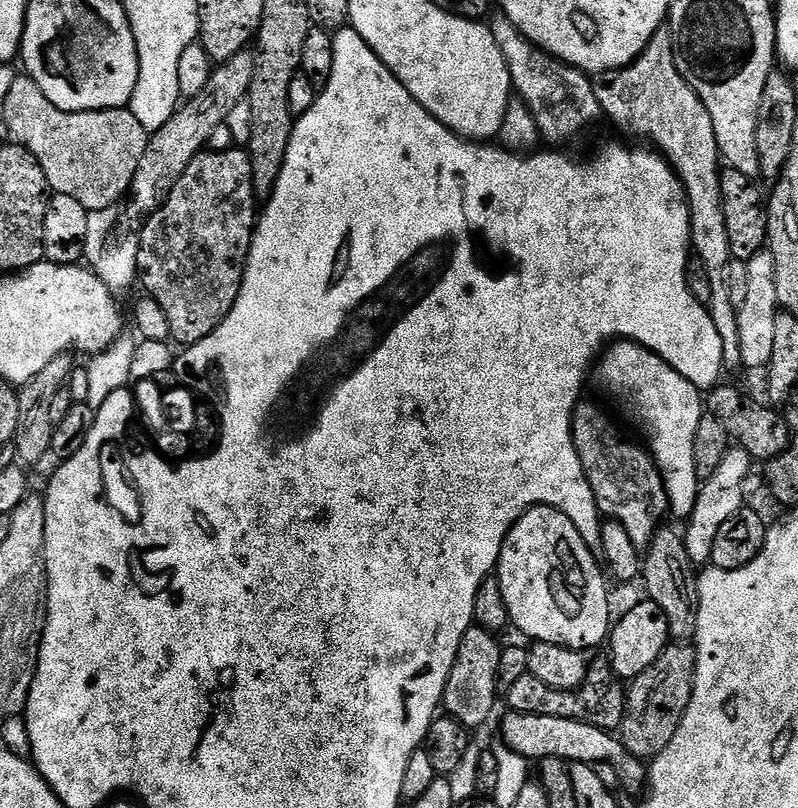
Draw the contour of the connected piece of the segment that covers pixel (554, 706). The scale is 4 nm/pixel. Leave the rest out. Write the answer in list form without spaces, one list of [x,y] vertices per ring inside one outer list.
[[[601,658],[596,665],[593,663],[589,667],[583,684],[574,692],[559,692],[538,682],[538,678],[527,675],[518,678],[518,682],[514,682],[514,686],[510,686],[506,700],[508,700],[507,707],[513,712],[538,714],[550,718],[574,718],[575,720],[585,720],[587,724],[593,724],[599,728],[616,730],[624,720],[626,692],[616,673],[613,672],[611,663],[607,659]]]

